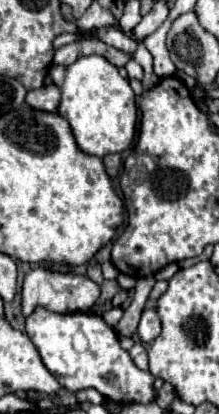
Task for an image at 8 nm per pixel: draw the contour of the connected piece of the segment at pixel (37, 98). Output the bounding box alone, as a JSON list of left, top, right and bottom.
[26,84,60,112]

